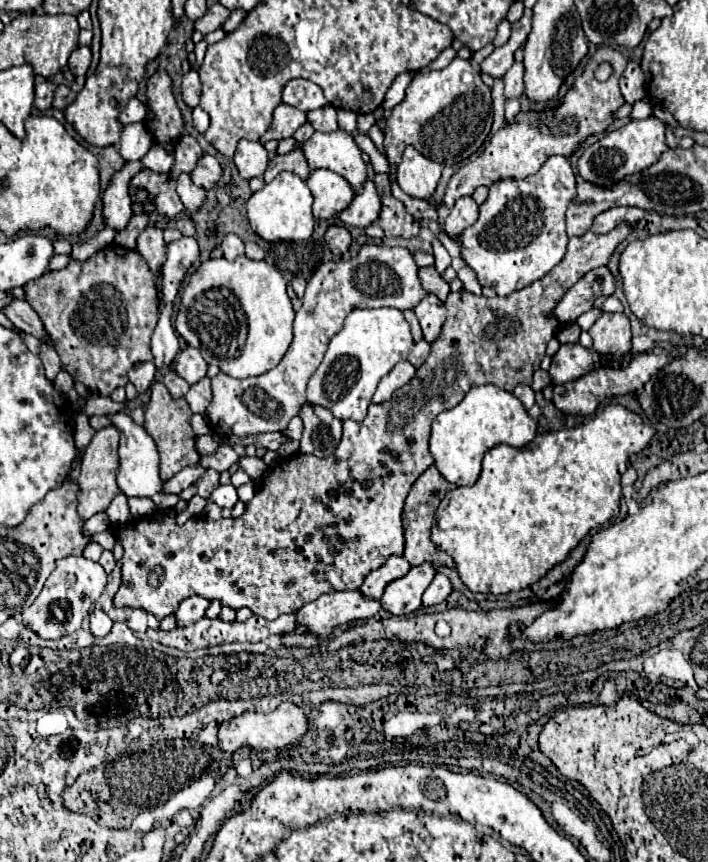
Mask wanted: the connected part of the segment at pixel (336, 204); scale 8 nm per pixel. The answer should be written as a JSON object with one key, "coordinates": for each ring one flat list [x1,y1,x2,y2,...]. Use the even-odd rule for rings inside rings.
{"coordinates":[[314,170,306,184,314,196,314,216,324,220,346,210,356,196,350,182,330,170]]}

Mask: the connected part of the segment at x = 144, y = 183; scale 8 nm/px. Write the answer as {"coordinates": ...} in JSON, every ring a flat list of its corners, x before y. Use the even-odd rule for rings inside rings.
{"coordinates":[[144,168,132,178,130,192,138,186,146,188,148,200,156,202,156,212,162,218,172,218,182,210,182,202,176,194,176,182,168,180,166,174,156,174,156,172]]}

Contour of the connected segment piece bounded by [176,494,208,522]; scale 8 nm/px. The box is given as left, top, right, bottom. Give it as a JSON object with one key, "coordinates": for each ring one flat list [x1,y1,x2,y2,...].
{"coordinates":[[196,494,196,496,192,496,192,500,190,500,190,502,188,502,188,506,186,506,186,510,178,514,176,522,186,522,188,518,192,518,192,516,198,516,198,514,204,510,204,506,206,506,206,504,208,504,208,500,200,498,198,494]]}

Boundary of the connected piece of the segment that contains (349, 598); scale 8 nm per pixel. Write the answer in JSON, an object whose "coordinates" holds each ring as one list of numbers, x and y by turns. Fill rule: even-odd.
{"coordinates":[[360,588,322,594,316,602,302,606,298,614,298,624,308,632,328,636,340,624,352,620,372,618,382,610,382,602,368,598]]}

